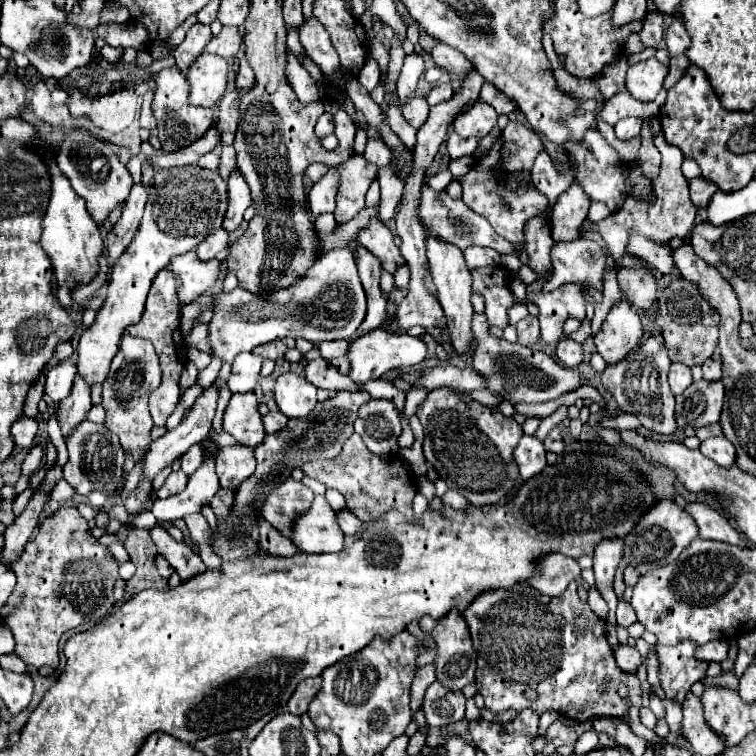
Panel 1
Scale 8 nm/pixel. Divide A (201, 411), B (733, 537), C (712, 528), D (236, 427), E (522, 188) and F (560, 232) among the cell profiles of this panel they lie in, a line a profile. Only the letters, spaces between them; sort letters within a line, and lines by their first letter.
A
B C
D
E
F

